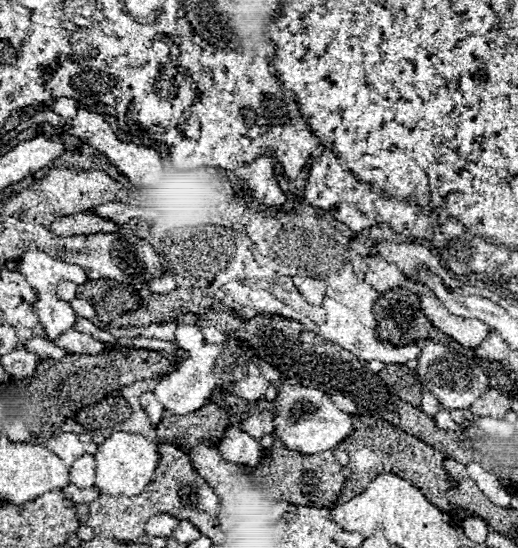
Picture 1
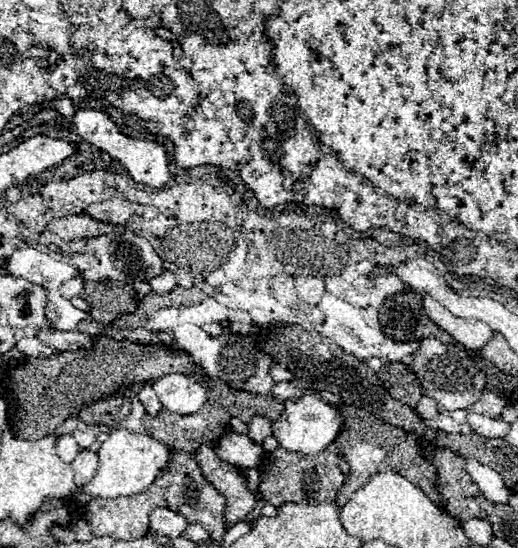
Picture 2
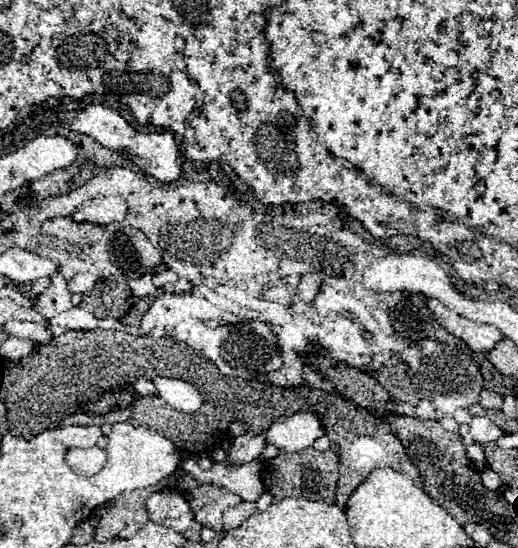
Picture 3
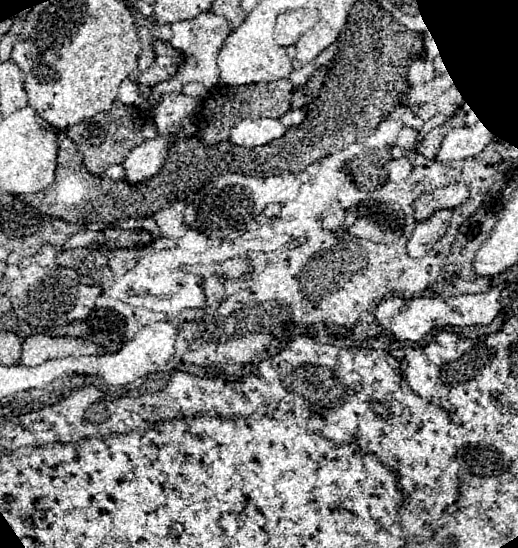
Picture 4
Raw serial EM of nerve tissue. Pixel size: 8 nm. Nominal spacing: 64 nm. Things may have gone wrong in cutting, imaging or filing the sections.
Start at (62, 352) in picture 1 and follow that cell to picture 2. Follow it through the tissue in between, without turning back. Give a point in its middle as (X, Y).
(31, 346)

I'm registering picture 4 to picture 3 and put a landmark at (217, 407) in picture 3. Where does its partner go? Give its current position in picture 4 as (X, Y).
(217, 141)

